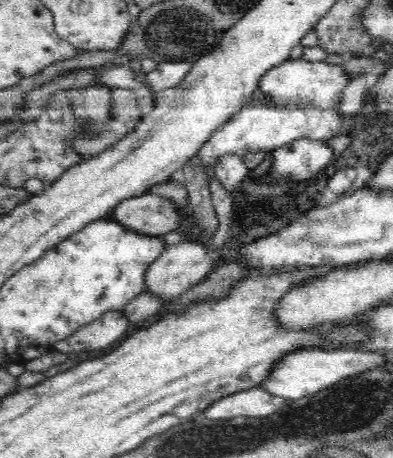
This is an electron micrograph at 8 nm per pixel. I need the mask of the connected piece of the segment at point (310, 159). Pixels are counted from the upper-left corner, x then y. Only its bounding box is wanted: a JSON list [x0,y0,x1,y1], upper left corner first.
[270,138,334,183]

